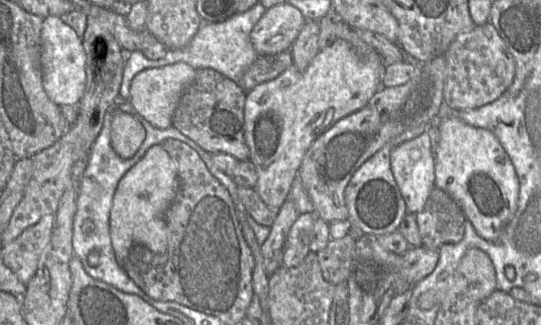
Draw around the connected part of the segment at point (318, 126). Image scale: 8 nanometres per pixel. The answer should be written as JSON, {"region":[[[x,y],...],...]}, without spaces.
{"region":[[[336,38],[325,49],[319,50],[308,67],[299,70],[292,65],[273,80],[261,83],[246,93],[244,107],[244,139],[251,161],[257,172],[254,187],[263,202],[278,210],[289,197],[302,159],[312,143],[337,121],[362,109],[379,91],[386,64],[378,52],[359,56],[345,40]]]}

